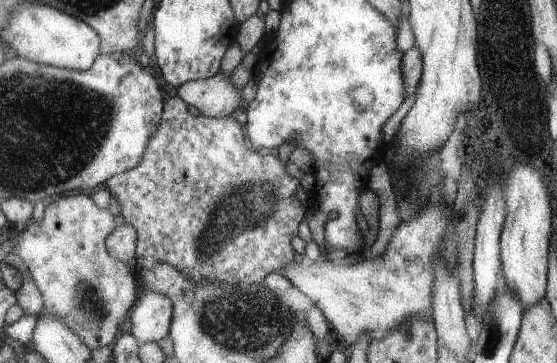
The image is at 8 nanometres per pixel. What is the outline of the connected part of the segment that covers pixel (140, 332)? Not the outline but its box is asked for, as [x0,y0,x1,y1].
[130,289,174,343]

